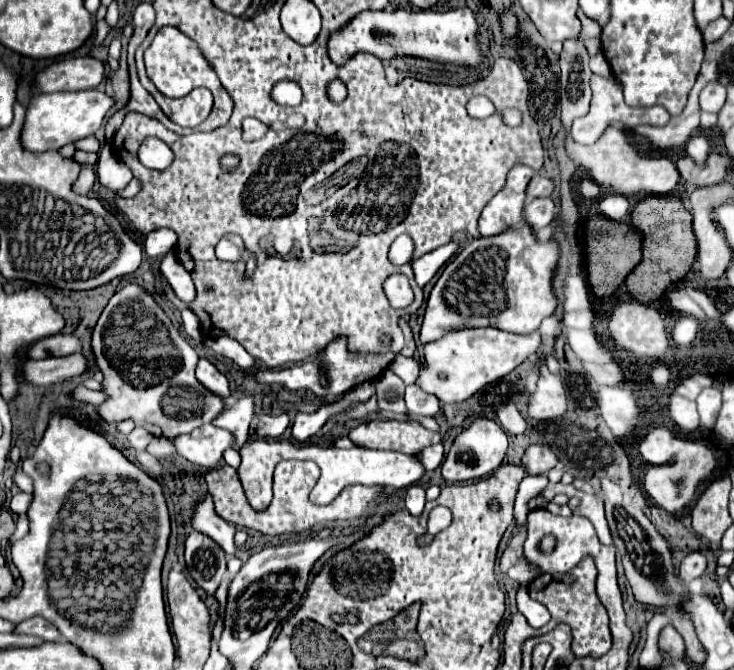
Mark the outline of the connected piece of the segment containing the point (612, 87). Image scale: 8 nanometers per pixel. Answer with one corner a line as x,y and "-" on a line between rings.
593,75
591,77
591,89
593,89
593,99
591,99
591,109
589,109
589,113
585,115
585,117
579,117
579,119
575,119
573,121
573,137
575,137
575,141
579,141
579,143
585,143
585,145
589,145
589,143
593,143
595,139
599,139
605,131
607,131
607,127
611,125
611,123
615,123
615,121
619,121
619,123
623,123
627,129
635,129
637,125
665,125
669,119
671,119
671,115
663,109
663,107
659,107
659,105
655,105
655,107
643,107
643,109
639,109
639,107
629,107
625,101
623,101
623,91
621,91
621,85
619,85
619,81
615,79
615,77
609,77
609,79
605,79
605,77
599,77
599,75

